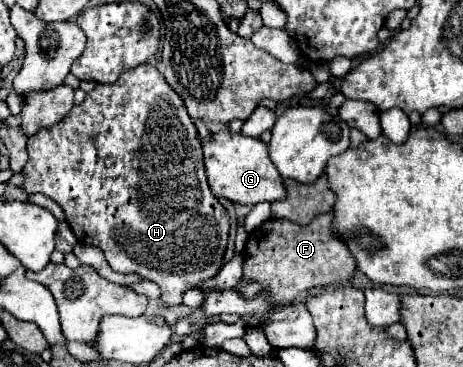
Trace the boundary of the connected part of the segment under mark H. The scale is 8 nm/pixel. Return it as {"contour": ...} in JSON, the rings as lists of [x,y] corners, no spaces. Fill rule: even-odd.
{"contour":[[[144,64],[144,66],[136,66],[132,70],[126,70],[124,74],[120,74],[120,78],[114,84],[96,84],[96,88],[92,92],[88,92],[86,100],[80,106],[74,106],[60,122],[56,122],[50,128],[38,130],[32,138],[28,138],[28,162],[22,170],[22,176],[24,176],[22,188],[26,194],[40,192],[62,206],[62,210],[66,214],[66,222],[70,224],[78,242],[100,248],[112,270],[116,270],[120,274],[138,274],[140,278],[156,282],[162,290],[160,298],[168,306],[182,304],[182,294],[186,290],[200,288],[204,284],[204,280],[214,278],[222,268],[224,252],[228,246],[228,232],[230,232],[230,220],[228,220],[226,208],[210,192],[210,186],[206,182],[204,162],[202,162],[202,144],[198,140],[196,126],[194,126],[192,118],[188,116],[182,98],[168,86],[168,82],[164,82],[164,76],[152,64]]]}

